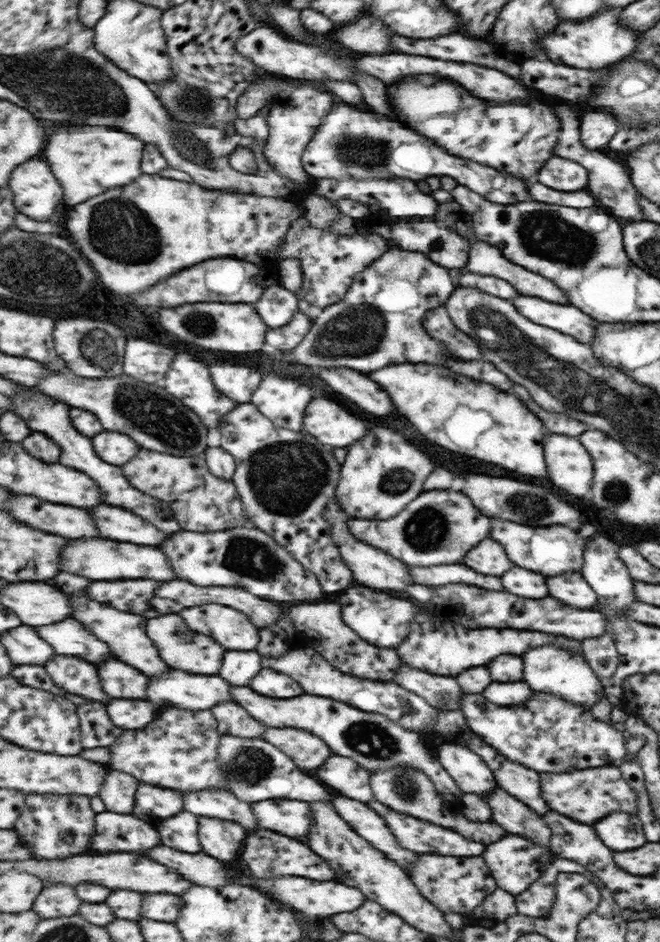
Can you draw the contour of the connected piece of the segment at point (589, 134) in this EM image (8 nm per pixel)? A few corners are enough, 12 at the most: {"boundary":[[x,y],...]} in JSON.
{"boundary":[[604,110],[579,114],[580,140],[603,150],[619,130]]}

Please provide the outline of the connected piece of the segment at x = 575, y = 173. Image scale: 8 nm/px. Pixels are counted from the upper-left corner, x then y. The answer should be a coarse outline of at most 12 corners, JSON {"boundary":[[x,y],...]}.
{"boundary":[[556,156],[538,182],[554,190],[586,188],[588,170]]}

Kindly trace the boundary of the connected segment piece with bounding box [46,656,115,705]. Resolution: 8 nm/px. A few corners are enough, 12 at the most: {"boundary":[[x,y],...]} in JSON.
{"boundary":[[54,656],[46,668],[58,685],[107,705],[96,663]]}

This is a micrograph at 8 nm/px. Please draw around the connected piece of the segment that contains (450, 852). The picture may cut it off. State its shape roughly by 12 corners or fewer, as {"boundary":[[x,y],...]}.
{"boundary":[[367,802],[398,845],[420,856],[481,856],[484,844]]}

